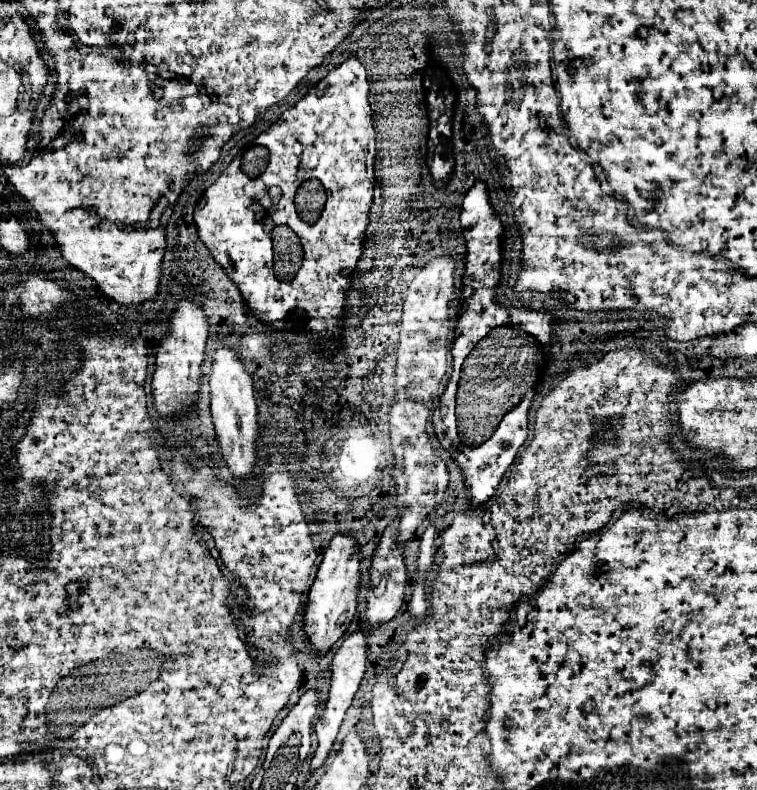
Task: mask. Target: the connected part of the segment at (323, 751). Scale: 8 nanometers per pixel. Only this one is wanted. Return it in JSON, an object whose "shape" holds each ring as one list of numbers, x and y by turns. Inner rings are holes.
{"shape":[[358,630,354,632,352,636,348,636,342,646,338,648,338,652,334,654,334,660,332,660,332,684,330,684,330,694,328,694,328,700,326,700,326,708,320,716,320,720,316,722,316,736,318,736,318,750,310,762,310,774,316,772,324,760,328,758,328,754,332,752,332,744,336,742,336,734,340,730,340,724,344,720,344,714,348,710,348,706,352,704,354,700,354,694,360,686,360,680,366,672,366,632,364,630]]}

